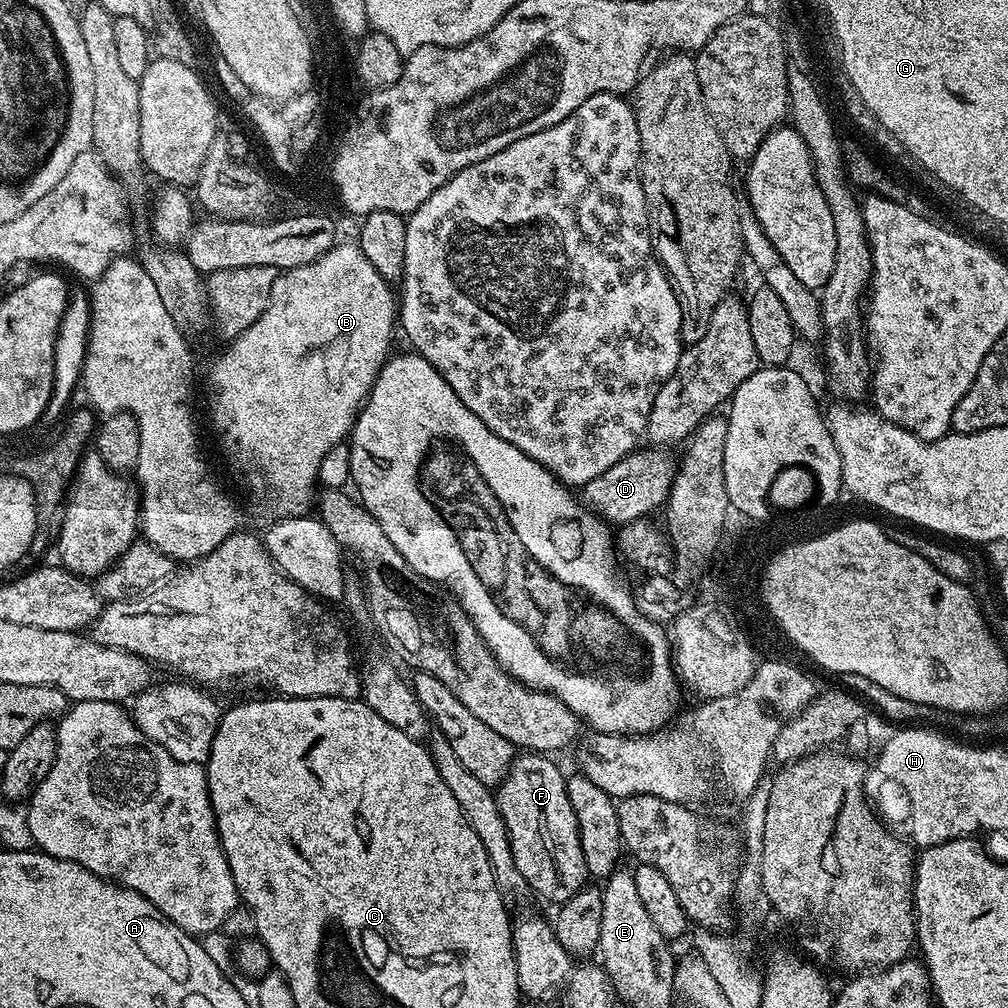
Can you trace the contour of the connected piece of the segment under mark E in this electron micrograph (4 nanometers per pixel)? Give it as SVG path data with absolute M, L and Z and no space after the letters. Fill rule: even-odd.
M617 867L611 876L602 884L602 934L598 949L598 960L612 983L612 990L617 1001L624 1000L668 1000L675 993L675 968L677 957L672 957L673 945L650 922L650 914L646 914L646 906L642 906L642 898L638 898L638 889L634 886L634 878L629 869Z

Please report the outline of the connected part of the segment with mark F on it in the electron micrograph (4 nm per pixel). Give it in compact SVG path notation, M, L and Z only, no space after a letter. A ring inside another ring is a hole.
M520 754L512 761L512 768L508 772L508 776L498 786L495 793L498 802L498 810L502 814L502 818L506 822L506 830L510 834L510 846L514 850L514 862L518 866L518 870L522 874L525 885L529 889L532 888L544 900L556 900L555 902L563 902L569 900L579 888L585 887L586 881L589 879L588 867L586 866L586 858L582 854L582 846L580 845L580 831L578 830L578 818L574 814L574 806L570 806L570 794L566 794L566 786L568 781L565 773L560 773L560 768L555 764L553 757L548 754Z

